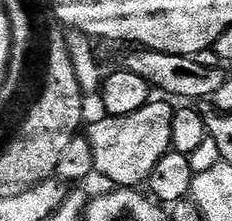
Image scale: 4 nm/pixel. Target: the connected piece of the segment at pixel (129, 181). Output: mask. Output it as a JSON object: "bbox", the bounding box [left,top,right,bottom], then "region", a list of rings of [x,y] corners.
{"bbox":[86,101,173,189],"region":[[[149,101],[145,107],[138,109],[138,113],[126,113],[125,115],[109,115],[100,117],[100,120],[88,131],[86,138],[87,150],[92,153],[91,166],[104,179],[109,179],[109,184],[120,189],[136,189],[152,176],[153,169],[162,161],[164,155],[172,151],[172,112],[173,104],[156,103]]]}

